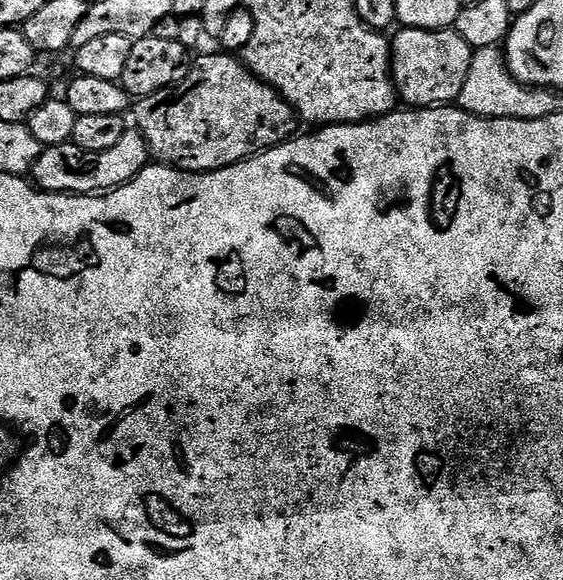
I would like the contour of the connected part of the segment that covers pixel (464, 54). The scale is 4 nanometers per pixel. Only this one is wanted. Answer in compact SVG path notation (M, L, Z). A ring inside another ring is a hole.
M401 27L399 31L390 40L392 80L396 83L397 97L412 108L435 108L459 101L474 49L455 30L431 32Z

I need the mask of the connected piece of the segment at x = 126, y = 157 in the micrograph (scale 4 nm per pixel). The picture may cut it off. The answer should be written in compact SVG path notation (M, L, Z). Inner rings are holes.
M126 130L122 139L111 150L102 150L102 154L87 152L71 142L44 148L34 162L30 176L35 187L41 192L67 192L90 196L129 184L141 170L149 167L149 164L150 153L146 138L138 130Z

